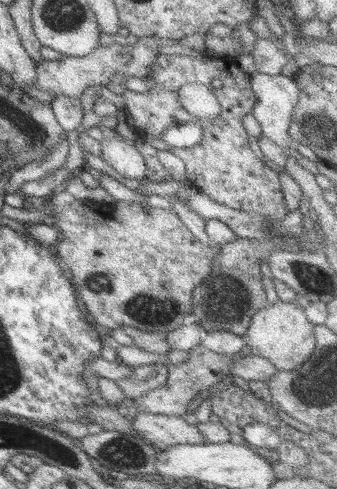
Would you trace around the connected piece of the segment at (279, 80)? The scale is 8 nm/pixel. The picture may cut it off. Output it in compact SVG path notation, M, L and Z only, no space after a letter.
M254 71L253 73L248 74L248 76L250 76L251 91L255 96L255 103L251 110L251 115L258 123L261 136L264 136L274 144L277 144L285 152L285 156L293 158L293 160L295 160L304 170L307 170L309 174L312 174L314 177L318 175L319 172L316 169L315 162L303 158L298 151L296 151L297 142L287 131L291 119L291 112L296 104L298 96L296 83L291 77L285 77L280 75L280 73L270 76Z

